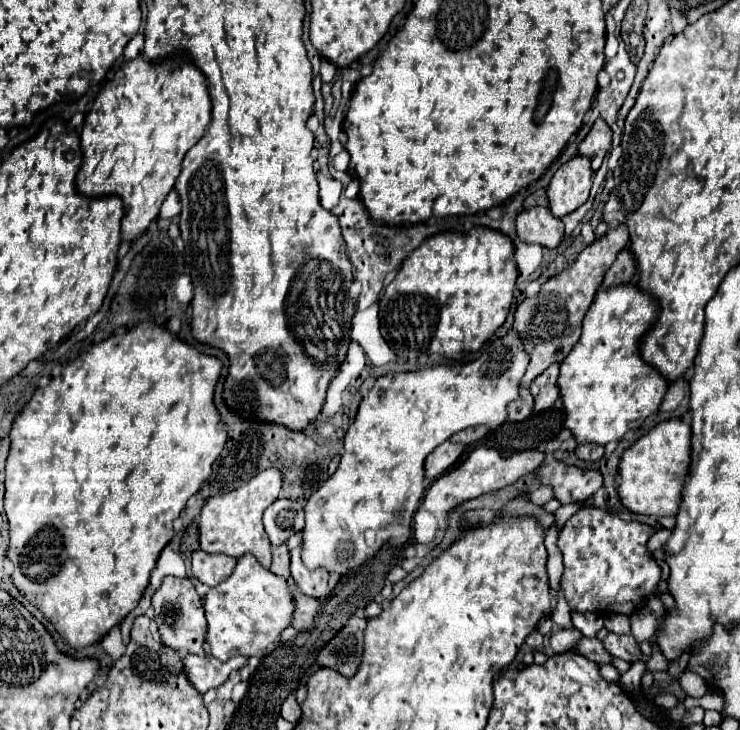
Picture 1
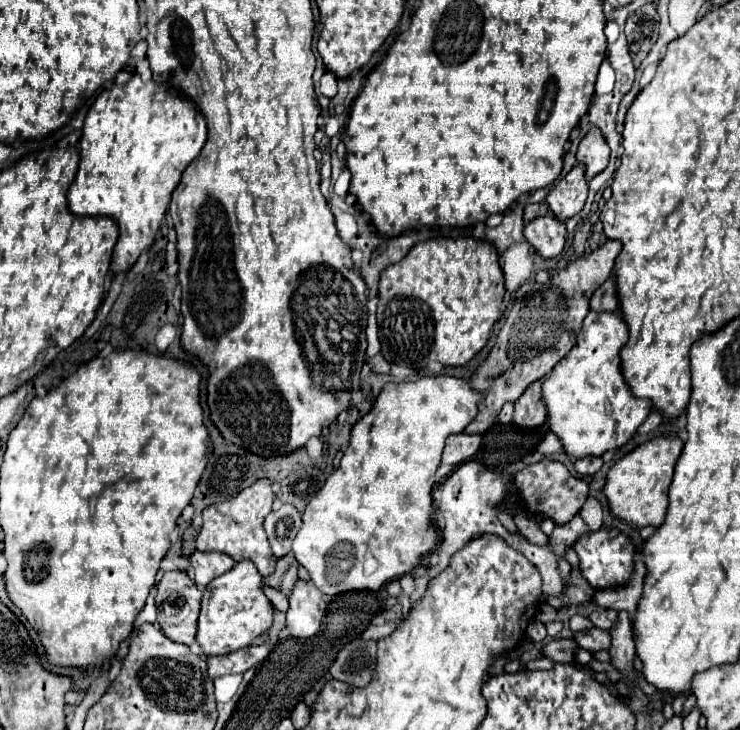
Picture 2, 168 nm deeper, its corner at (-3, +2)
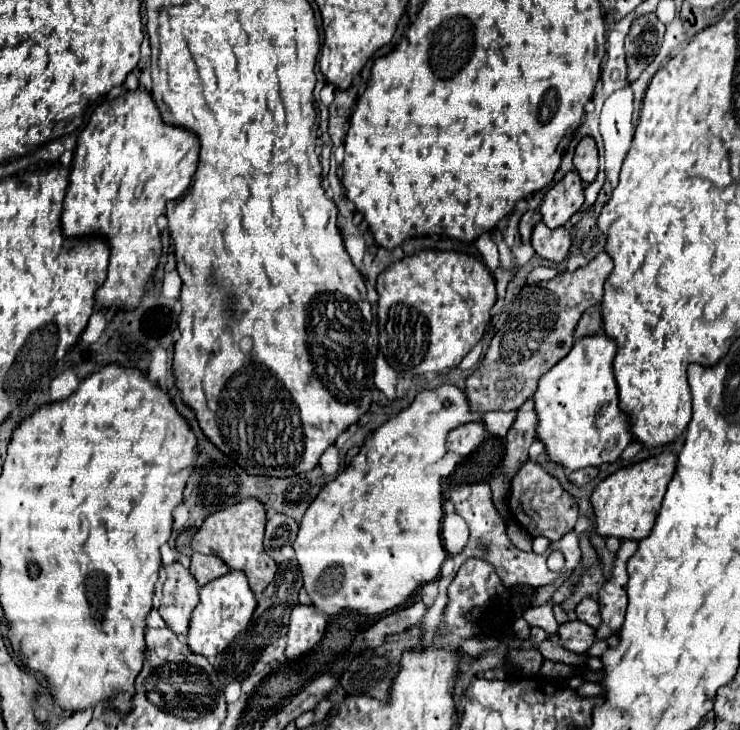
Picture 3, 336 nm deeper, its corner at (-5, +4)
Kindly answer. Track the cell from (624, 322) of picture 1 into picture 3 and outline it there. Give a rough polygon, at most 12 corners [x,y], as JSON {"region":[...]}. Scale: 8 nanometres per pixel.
{"region":[[577,339],[539,379],[537,437],[571,471],[631,443],[615,341]]}

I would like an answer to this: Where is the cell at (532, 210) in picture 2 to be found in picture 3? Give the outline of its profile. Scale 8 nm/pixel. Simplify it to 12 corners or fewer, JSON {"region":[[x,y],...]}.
{"region":[[527,211],[521,217],[519,233],[529,243],[531,231],[539,221],[539,211]]}

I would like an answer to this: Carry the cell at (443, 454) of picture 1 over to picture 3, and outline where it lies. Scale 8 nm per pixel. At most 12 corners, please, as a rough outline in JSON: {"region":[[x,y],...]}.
{"region":[[483,423],[449,431],[447,447],[467,457],[485,439]]}

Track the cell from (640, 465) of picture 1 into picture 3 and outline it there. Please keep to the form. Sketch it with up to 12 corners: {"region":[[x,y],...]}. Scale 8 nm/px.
{"region":[[677,457],[623,467],[591,495],[597,533],[647,537]]}

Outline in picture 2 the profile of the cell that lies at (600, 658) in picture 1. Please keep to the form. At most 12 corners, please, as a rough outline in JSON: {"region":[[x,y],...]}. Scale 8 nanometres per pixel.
{"region":[[573,639],[549,641],[543,657],[555,663],[573,661],[577,645]]}

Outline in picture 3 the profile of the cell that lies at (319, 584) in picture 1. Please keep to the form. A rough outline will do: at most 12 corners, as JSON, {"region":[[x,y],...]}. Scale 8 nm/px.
{"region":[[295,605],[287,633],[287,659],[311,651],[323,637],[325,613]]}

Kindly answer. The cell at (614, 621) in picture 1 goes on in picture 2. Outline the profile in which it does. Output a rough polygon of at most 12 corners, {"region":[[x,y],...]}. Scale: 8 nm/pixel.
{"region":[[613,609],[591,613],[589,619],[599,629],[611,629],[617,621]]}

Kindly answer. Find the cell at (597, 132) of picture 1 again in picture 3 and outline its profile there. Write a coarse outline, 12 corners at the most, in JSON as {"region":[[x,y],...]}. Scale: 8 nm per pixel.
{"region":[[585,135],[573,165],[591,183],[599,171],[595,139]]}

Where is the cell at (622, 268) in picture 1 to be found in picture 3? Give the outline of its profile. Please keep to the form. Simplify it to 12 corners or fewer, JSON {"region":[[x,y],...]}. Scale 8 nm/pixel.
{"region":[[601,305],[583,313],[575,337],[599,333],[603,327]]}

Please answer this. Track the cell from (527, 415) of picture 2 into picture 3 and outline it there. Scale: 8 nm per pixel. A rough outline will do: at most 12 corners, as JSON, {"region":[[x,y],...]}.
{"region":[[531,399],[517,409],[507,433],[503,471],[509,479],[527,461],[537,439]]}

